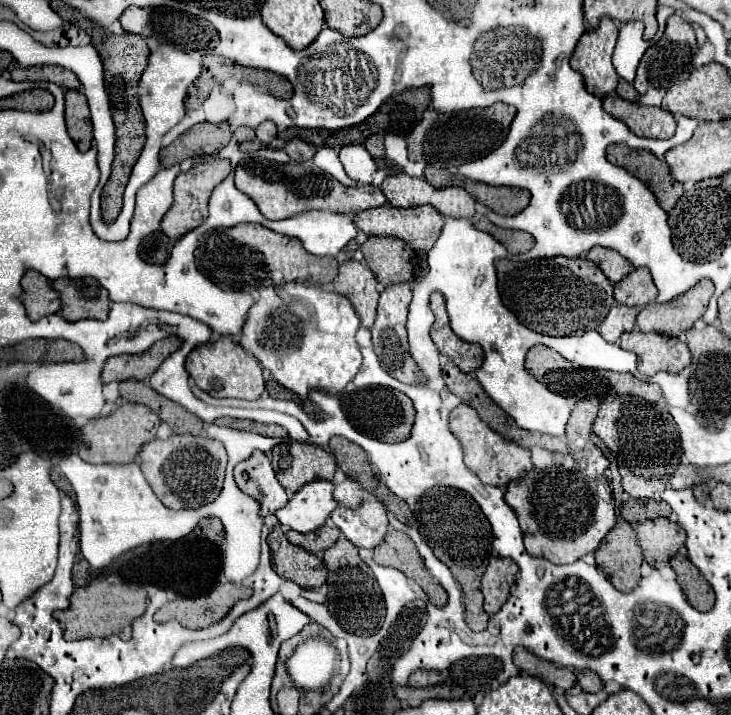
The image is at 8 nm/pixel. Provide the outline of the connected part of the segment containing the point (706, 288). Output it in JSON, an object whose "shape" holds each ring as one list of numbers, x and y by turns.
{"shape":[[703,279,693,289,689,289,687,293,679,295,669,303,663,305,649,303,637,315,637,329,641,333,653,331,677,337,681,331,691,329,695,321,703,317,713,291,715,291,713,283]]}

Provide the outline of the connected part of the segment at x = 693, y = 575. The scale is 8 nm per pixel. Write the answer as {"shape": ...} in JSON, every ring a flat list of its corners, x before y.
{"shape":[[675,555,671,559,671,567,677,573,677,581,687,595,689,603,697,611,709,611,713,607,711,601,711,585,705,581,705,577,699,573,699,569,685,557,685,555]]}

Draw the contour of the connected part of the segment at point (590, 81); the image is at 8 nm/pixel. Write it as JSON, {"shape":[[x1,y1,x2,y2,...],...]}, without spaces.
{"shape":[[603,17,597,29,583,33,571,55,571,67,585,77,585,85,595,97,605,97,617,87,619,77,611,65,617,35,617,25]]}

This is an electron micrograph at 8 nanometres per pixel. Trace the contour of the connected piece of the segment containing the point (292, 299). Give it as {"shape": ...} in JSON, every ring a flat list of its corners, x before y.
{"shape":[[293,281,279,287,265,287,261,291,259,301,247,313,239,345,247,353,251,353,261,363,261,367,273,375,273,379,279,385,283,385,291,393,305,397,309,391,319,389,337,395,345,391,345,385,355,377,355,373,361,367,361,353,355,341,357,329,359,329,359,317,349,299,345,299,335,291,327,293,319,285,305,285]]}

